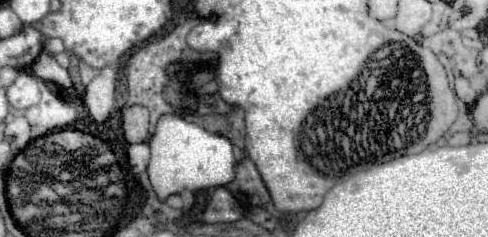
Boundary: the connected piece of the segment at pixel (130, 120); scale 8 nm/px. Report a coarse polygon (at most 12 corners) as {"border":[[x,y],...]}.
{"border":[[134,105],[122,111],[124,139],[146,143],[148,109]]}

